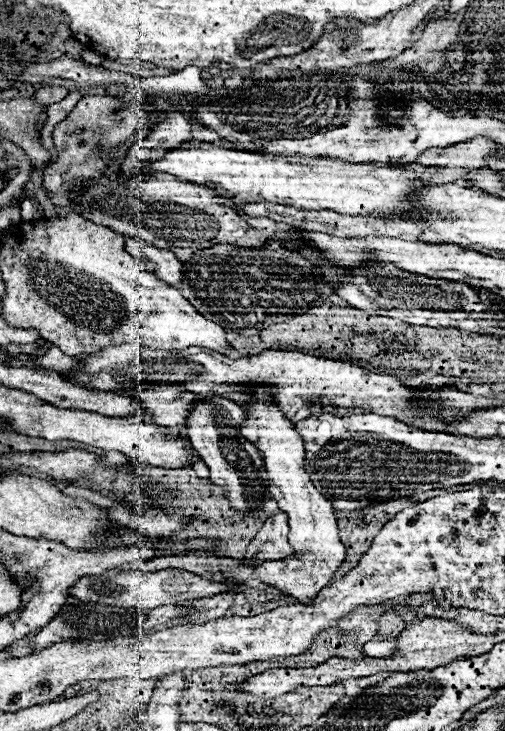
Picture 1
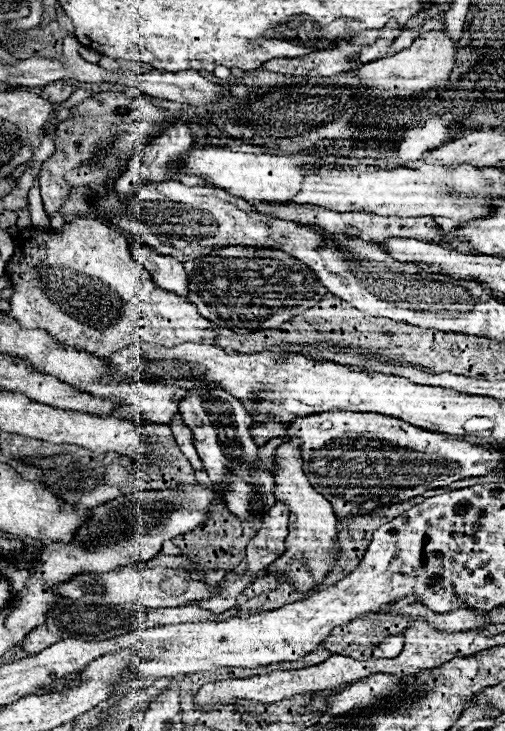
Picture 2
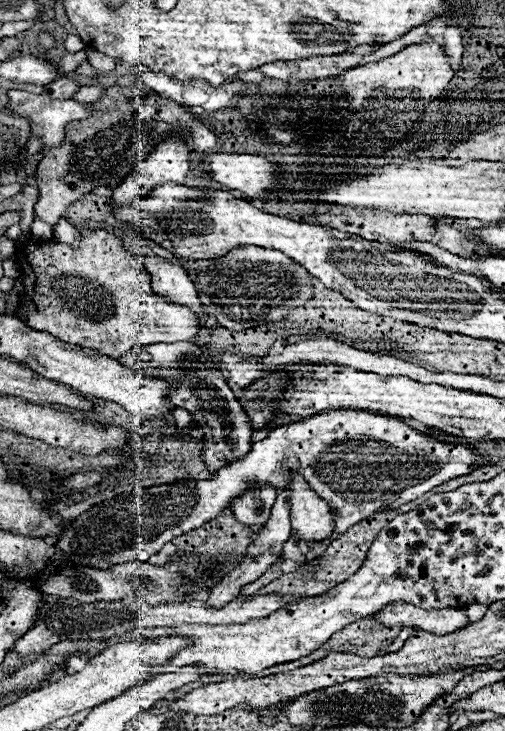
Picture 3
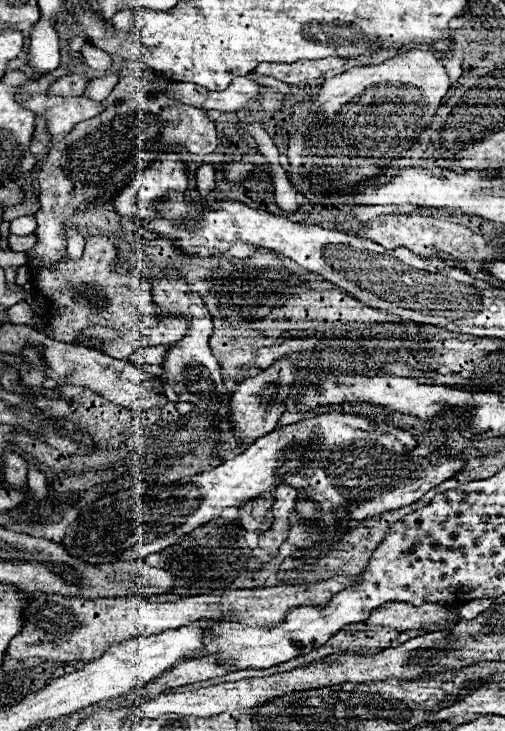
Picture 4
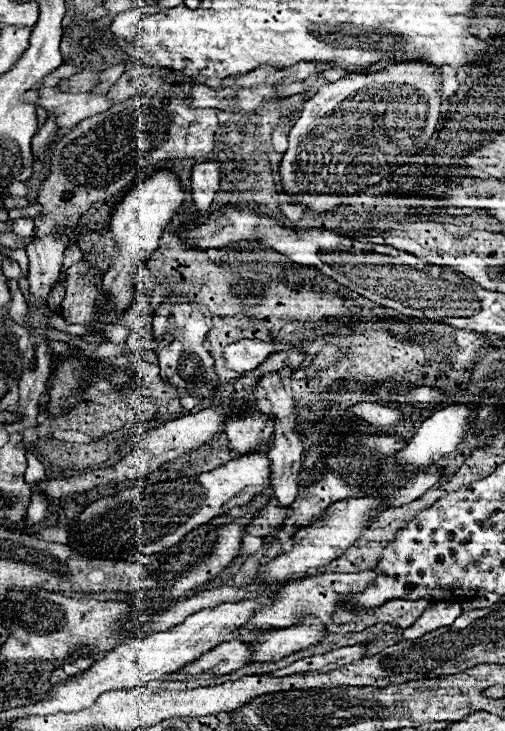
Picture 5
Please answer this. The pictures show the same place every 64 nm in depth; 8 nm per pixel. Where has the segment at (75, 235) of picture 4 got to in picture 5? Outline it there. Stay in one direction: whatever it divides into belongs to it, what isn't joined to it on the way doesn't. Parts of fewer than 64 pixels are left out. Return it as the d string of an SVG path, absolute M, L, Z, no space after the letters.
M74 243L70 245L64 253L62 270L59 278L63 280L66 277L66 269L68 269L74 263L79 262L82 258L83 254L78 244Z

